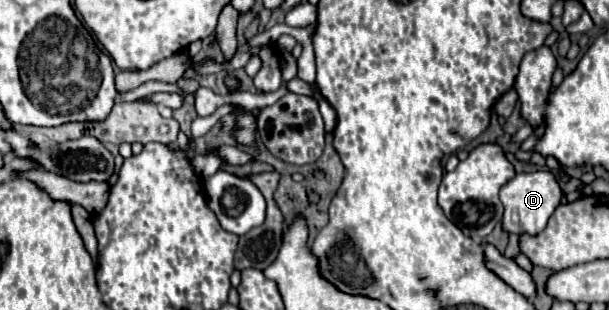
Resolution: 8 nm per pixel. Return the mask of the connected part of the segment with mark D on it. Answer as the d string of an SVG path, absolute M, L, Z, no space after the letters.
M542 169L542 171L532 171L532 173L518 173L516 177L512 177L500 191L500 199L504 203L504 219L502 225L506 231L510 233L530 233L536 235L540 233L550 215L554 213L554 209L558 207L560 199L562 199L562 191L560 191L560 183L554 171L550 169Z

